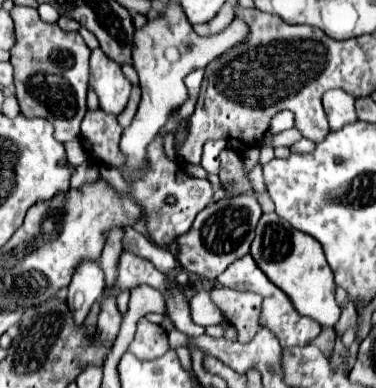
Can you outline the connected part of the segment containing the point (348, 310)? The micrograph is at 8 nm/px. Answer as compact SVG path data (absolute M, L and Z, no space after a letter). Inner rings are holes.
M336 289L336 301L338 301L340 309L342 309L342 315L340 315L340 321L334 325L334 331L336 331L336 335L338 335L338 337L342 337L346 329L350 329L350 327L354 327L354 325L356 325L358 315L356 315L356 307L350 303L350 299L348 299L346 291Z

